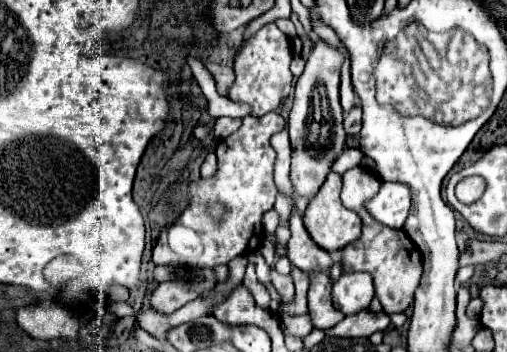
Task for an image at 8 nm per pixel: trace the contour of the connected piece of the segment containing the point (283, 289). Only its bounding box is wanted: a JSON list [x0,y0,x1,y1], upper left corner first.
[270,269,295,303]

